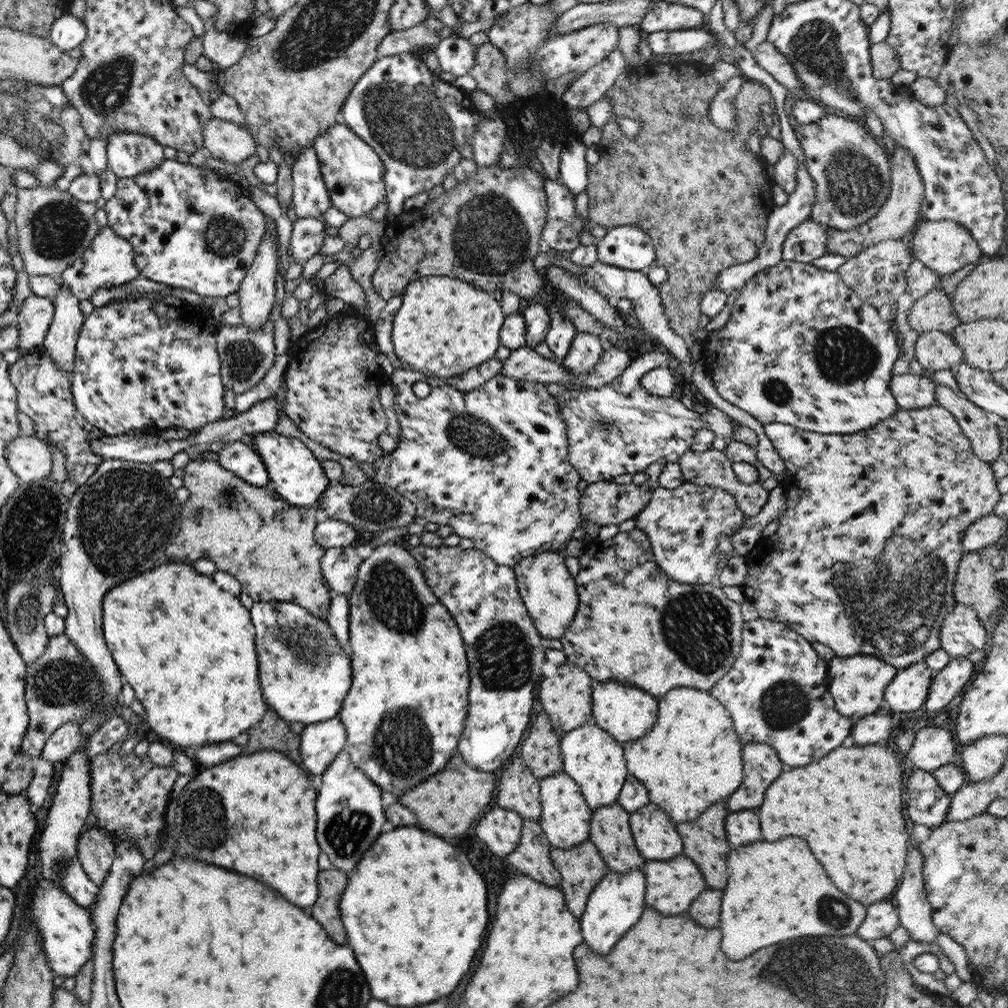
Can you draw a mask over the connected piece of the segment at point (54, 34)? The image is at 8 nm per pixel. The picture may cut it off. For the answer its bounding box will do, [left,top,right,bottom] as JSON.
[47,11,86,52]

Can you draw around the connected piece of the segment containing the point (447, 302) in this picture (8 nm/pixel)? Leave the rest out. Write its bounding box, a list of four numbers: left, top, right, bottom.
[391,276,505,379]

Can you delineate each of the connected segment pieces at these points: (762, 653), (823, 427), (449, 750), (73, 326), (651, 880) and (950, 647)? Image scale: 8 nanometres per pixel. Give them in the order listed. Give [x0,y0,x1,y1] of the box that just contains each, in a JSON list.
[[708,617,851,768],[705,259,901,435],[338,542,470,807],[42,282,83,375],[642,854,705,914],[940,604,988,657]]

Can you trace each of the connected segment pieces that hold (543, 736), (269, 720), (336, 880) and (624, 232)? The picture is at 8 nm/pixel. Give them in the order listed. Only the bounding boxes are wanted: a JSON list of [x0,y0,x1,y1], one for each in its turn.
[[519,713,562,781],[244,707,301,765],[311,870,345,944],[596,225,654,271]]

